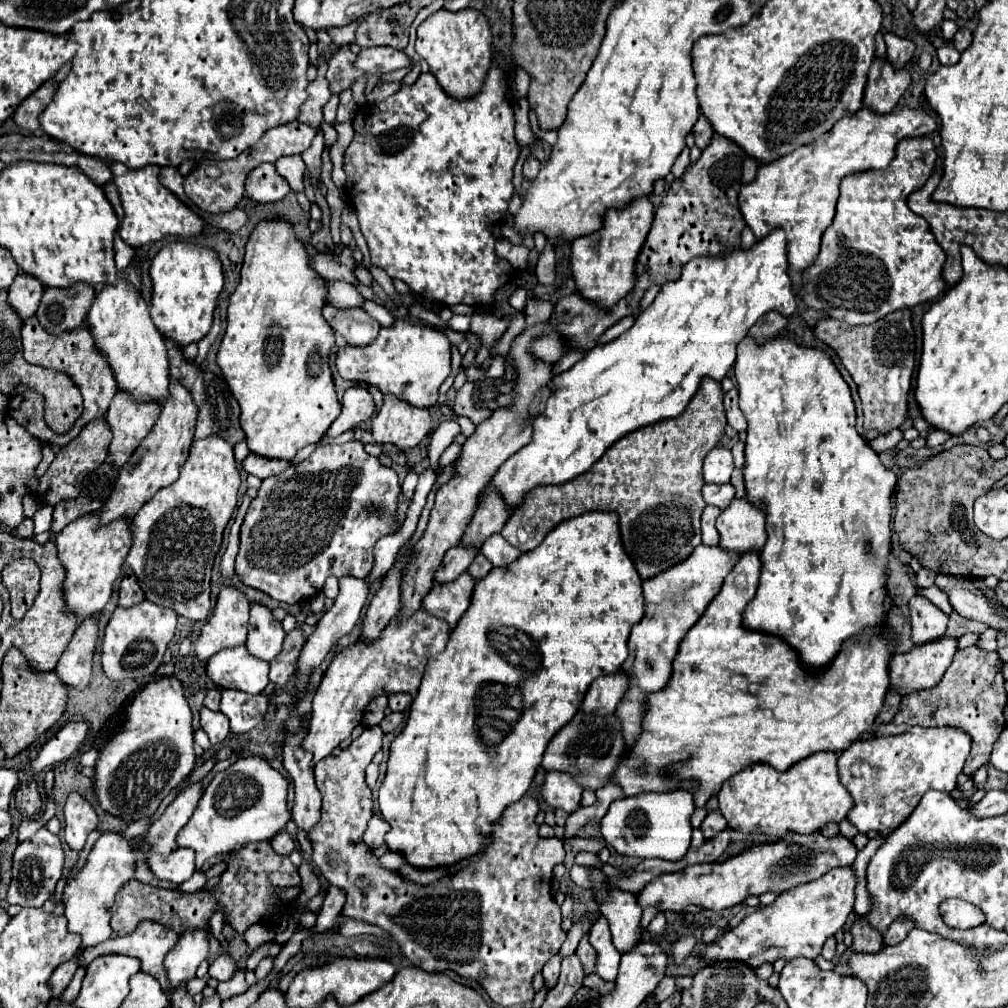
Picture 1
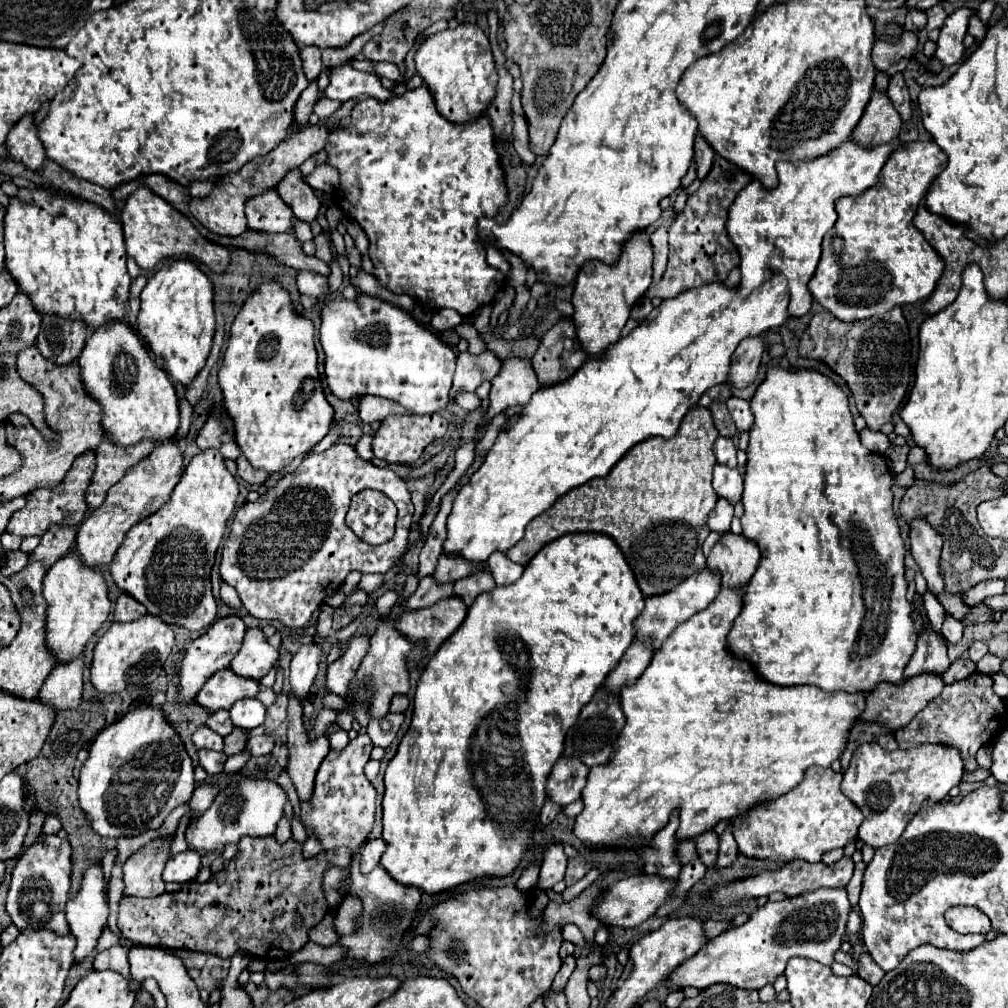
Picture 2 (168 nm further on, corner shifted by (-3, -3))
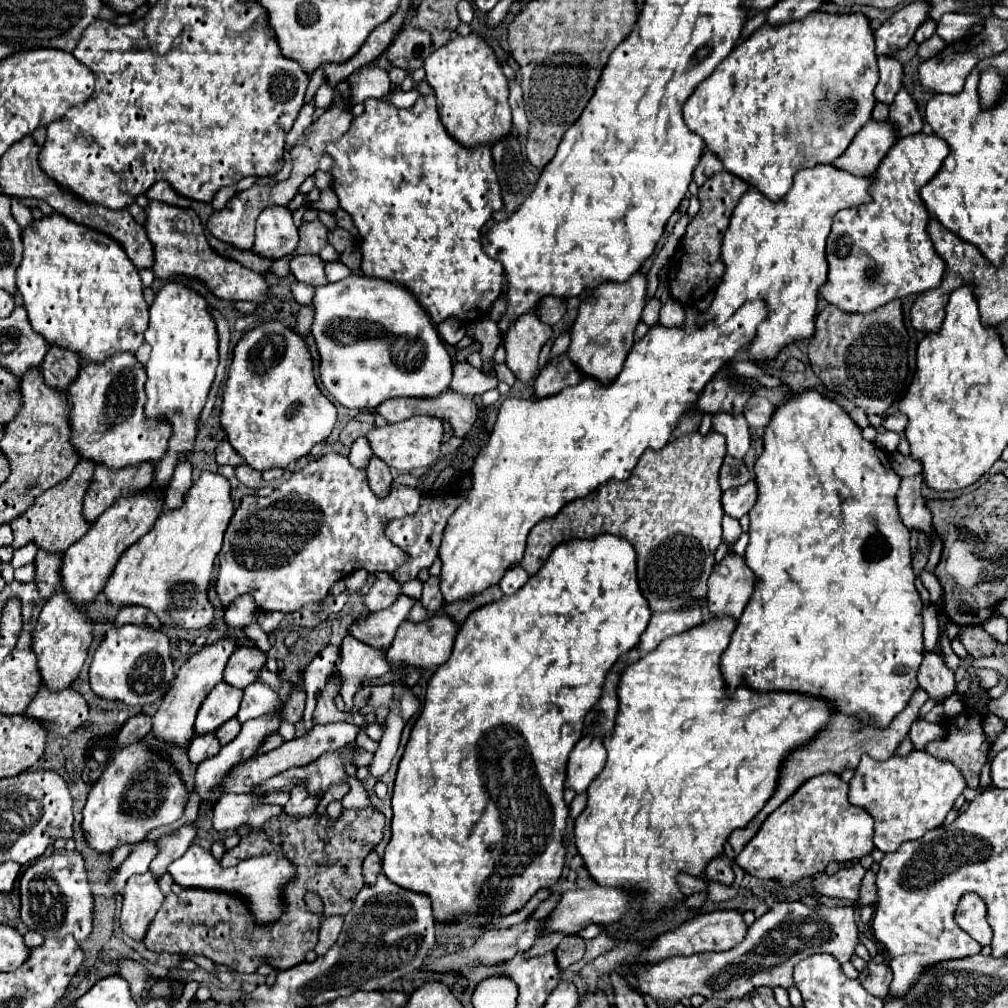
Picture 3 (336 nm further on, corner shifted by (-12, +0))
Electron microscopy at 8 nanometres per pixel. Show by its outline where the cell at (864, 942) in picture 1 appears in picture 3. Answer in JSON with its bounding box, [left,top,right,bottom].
[858,961,892,997]

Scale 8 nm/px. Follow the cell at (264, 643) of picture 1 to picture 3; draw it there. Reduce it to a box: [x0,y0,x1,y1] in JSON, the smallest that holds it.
[224,647,266,689]

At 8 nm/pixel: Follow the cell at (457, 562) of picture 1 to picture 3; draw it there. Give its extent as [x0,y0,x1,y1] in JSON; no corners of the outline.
[348,595,416,651]

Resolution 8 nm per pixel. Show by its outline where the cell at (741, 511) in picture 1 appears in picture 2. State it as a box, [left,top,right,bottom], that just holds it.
[707,530,759,586]

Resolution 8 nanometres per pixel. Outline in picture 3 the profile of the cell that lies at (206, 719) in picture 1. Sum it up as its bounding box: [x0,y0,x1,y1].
[188,733,220,765]

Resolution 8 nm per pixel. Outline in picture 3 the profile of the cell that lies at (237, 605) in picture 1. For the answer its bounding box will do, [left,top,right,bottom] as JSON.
[152,639,236,749]

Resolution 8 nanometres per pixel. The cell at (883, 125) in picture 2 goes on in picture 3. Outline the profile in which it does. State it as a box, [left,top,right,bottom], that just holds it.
[832,119,898,177]

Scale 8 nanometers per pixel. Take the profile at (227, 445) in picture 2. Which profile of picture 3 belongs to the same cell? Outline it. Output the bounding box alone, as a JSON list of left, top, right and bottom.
[216,441,244,467]

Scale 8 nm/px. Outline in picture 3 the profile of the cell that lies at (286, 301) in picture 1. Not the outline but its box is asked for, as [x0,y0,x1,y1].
[220,321,336,471]

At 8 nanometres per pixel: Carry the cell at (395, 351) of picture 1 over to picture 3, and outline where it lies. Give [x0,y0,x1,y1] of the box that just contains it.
[310,275,452,411]

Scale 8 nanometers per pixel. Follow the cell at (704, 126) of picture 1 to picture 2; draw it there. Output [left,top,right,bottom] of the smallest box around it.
[695,134,715,180]

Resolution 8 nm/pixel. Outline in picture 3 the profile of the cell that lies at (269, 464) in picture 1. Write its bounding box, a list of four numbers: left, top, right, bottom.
[236,465,264,489]

